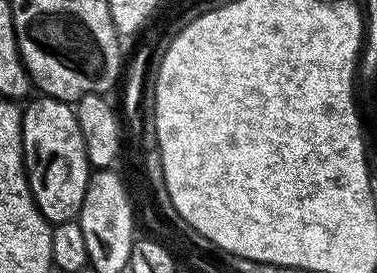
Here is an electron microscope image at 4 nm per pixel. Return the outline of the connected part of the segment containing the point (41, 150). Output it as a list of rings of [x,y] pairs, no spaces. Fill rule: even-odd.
[[[31,98],[22,111],[22,161],[26,164],[30,192],[40,213],[50,224],[77,220],[92,174],[78,113],[63,99],[37,98]]]

